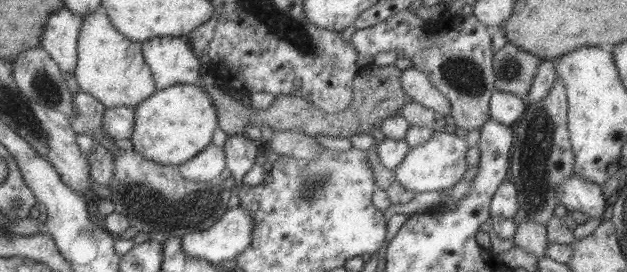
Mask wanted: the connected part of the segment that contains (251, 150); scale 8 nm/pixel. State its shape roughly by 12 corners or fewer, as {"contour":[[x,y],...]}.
{"contour":[[229,135],[221,147],[236,194],[258,155],[257,142]]}

